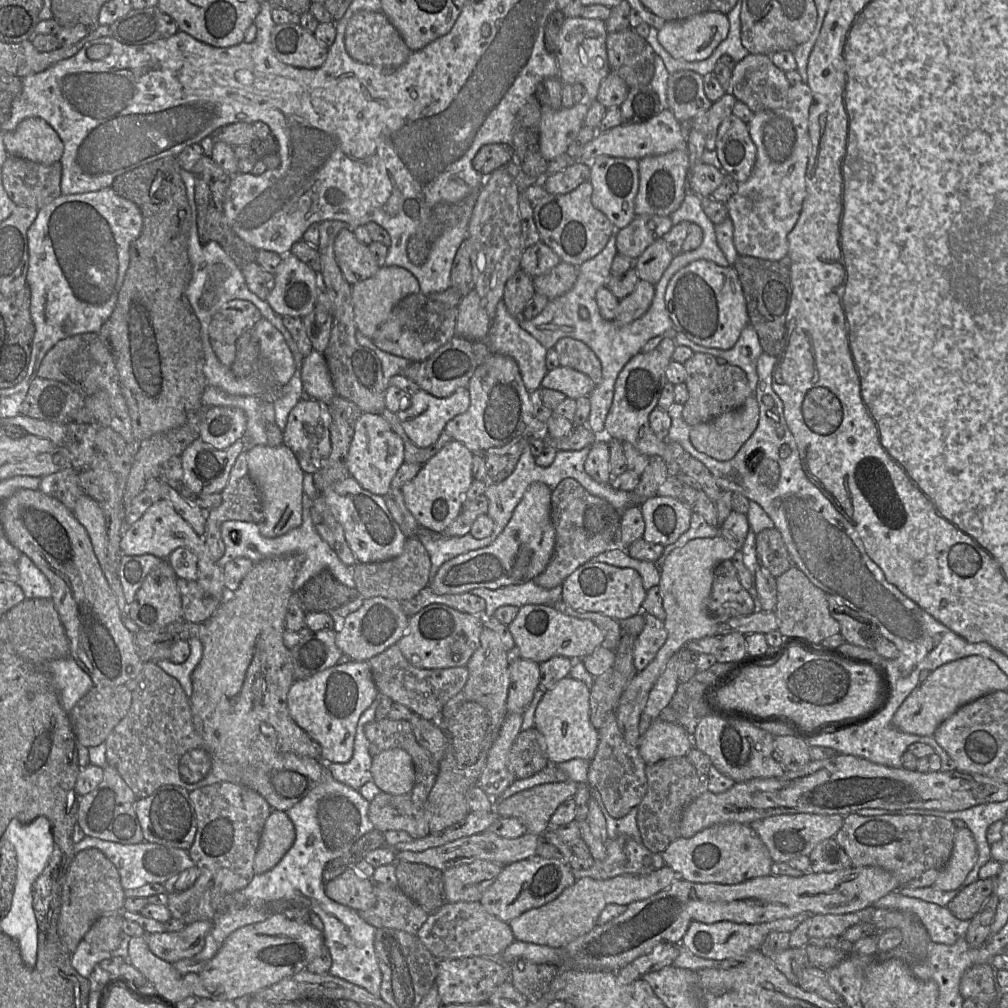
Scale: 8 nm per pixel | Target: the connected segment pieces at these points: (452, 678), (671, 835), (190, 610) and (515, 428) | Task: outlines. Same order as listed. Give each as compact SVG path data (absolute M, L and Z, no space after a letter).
M397 644L391 645L367 662L380 695L389 697L393 703L404 705L428 721L440 720L446 703L464 688L468 679L466 666L445 669L417 668L406 660Z
M686 756L646 765L647 792L638 805L637 824L643 845L652 853L662 853L680 837L680 821L685 808L708 790L709 778L699 774Z
M177 579L177 586L181 595L183 621L202 623L210 618L220 604L206 593L198 581Z
M493 354L475 370L468 390L469 408L451 419L444 428L452 440L464 444L474 455L484 458L497 454L508 455L510 449L524 438L540 438L560 450L581 450L591 447L602 435L594 434L588 426L573 427L568 436L553 438L546 423L532 415L530 392L526 389L517 362L509 356Z

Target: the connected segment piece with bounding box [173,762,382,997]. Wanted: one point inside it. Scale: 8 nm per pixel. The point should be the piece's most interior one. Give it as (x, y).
(333, 816)

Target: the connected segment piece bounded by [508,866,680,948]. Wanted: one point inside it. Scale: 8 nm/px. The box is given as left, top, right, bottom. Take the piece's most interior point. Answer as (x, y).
(575, 912)

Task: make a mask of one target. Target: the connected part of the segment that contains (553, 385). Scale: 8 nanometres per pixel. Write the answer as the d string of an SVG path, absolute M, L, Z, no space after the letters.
M559 366L547 372L541 382L542 388L559 391L572 399L588 396L596 384L586 374L570 367Z

